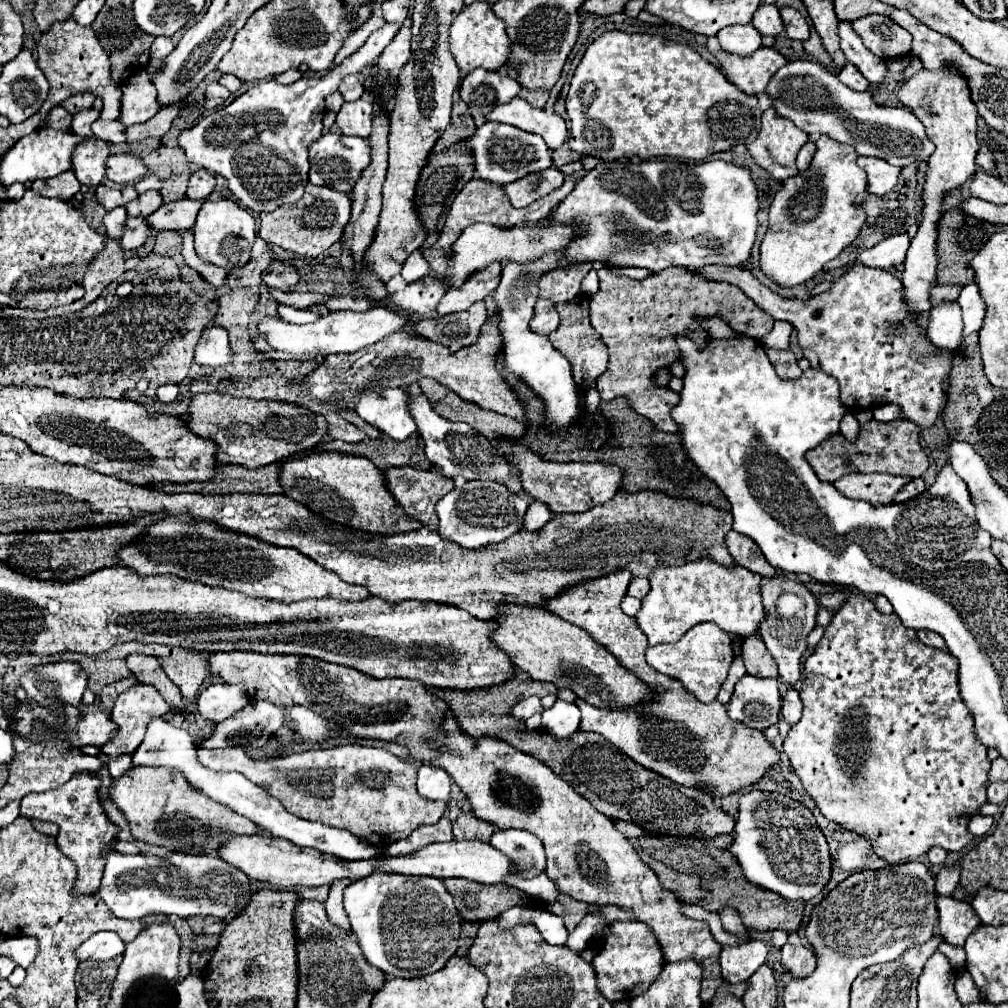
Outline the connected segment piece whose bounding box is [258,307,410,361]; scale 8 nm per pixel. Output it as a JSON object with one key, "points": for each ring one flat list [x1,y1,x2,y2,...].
{"points":[[370,309,364,313,356,313,356,311,334,311,334,313,326,313,320,315,318,321,308,323,308,325,292,325,286,323,280,317,264,317,258,323,258,333,266,337,268,345,276,351,286,351,290,355,294,355,300,361,308,361,314,359,316,355,328,357,328,355,338,355,338,353,354,353,362,347,368,347,380,339,384,339,388,333,396,333,404,327,408,327,408,317,398,315,390,309]]}

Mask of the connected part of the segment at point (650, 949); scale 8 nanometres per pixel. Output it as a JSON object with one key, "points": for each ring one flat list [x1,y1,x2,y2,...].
{"points":[[612,921,610,931,606,935,606,945,594,957,592,965,596,971,598,991,608,1001,632,1001,656,981,656,977,664,967,664,959,662,959,662,949,656,937,652,937,648,925,636,921]]}

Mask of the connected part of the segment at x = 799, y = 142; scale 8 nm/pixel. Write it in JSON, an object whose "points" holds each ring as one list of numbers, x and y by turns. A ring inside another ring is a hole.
{"points":[[770,107,770,109,766,109,764,115,762,115,762,129,760,129,756,141,748,143,748,151,750,151,750,155,754,157,754,161,756,161,760,167,764,167,776,181,782,183,784,179,788,179,788,177,792,177,792,175,798,173,798,169,796,169,796,153,800,151,800,147,802,147,806,141,808,141,808,135,806,135,802,129,798,129,798,127,796,127,792,121,788,121,786,117,780,117,780,115]]}

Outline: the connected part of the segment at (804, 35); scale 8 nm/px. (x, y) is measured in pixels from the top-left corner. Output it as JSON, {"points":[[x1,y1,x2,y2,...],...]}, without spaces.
{"points":[[784,7,780,9,786,33,790,39,798,39,798,41,806,41,810,37,810,27,806,23,806,19,792,7]]}

